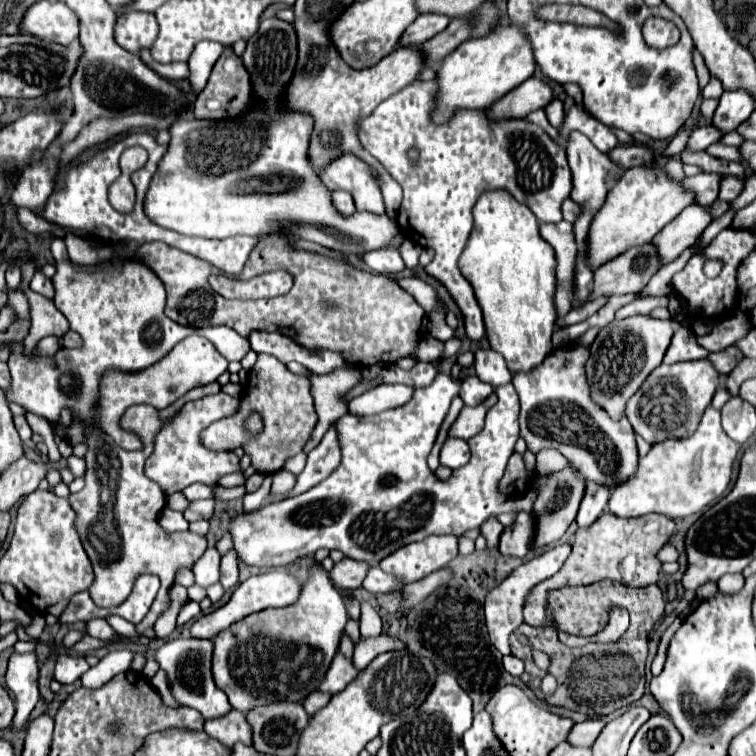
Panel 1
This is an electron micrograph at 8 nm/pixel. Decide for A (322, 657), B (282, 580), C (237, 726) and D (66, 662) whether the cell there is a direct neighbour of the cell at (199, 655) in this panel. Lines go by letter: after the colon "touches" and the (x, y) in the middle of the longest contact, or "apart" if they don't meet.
A: touches (211, 670)
B: touches (199, 637)
C: touches (220, 715)
D: apart

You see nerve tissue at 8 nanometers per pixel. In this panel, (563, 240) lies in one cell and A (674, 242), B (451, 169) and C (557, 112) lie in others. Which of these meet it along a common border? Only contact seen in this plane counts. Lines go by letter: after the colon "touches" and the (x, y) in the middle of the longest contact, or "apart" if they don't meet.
A: apart
B: touches (550, 223)
C: apart

